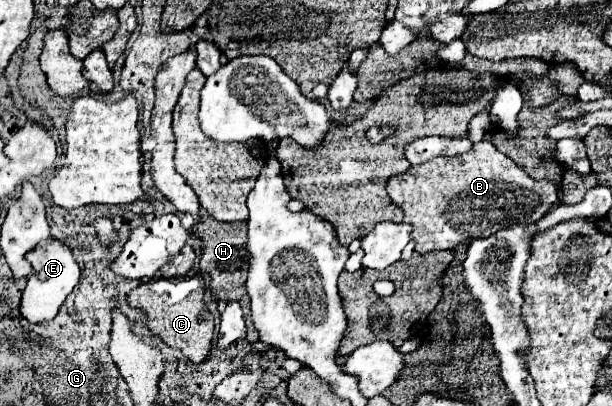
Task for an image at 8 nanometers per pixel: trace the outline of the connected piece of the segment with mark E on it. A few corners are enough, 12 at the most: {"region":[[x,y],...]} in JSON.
{"region":[[65,242],[29,250],[21,314],[53,320],[79,282]]}

